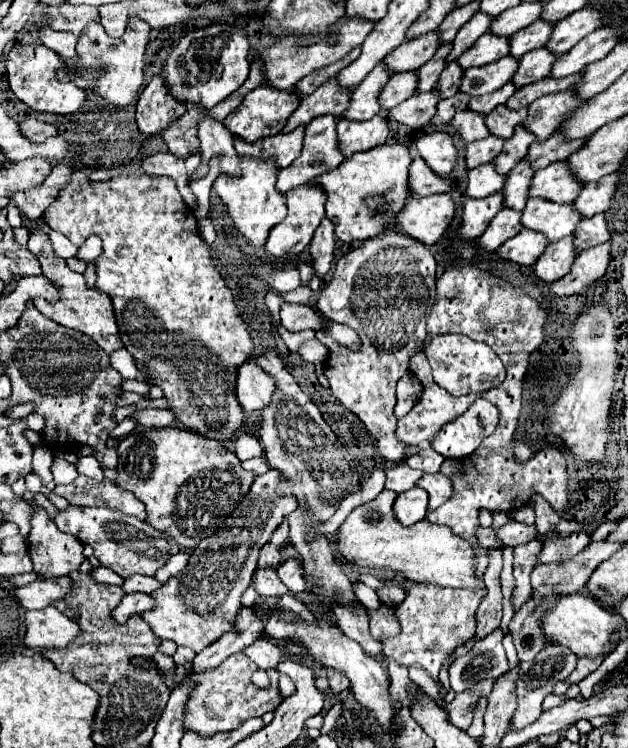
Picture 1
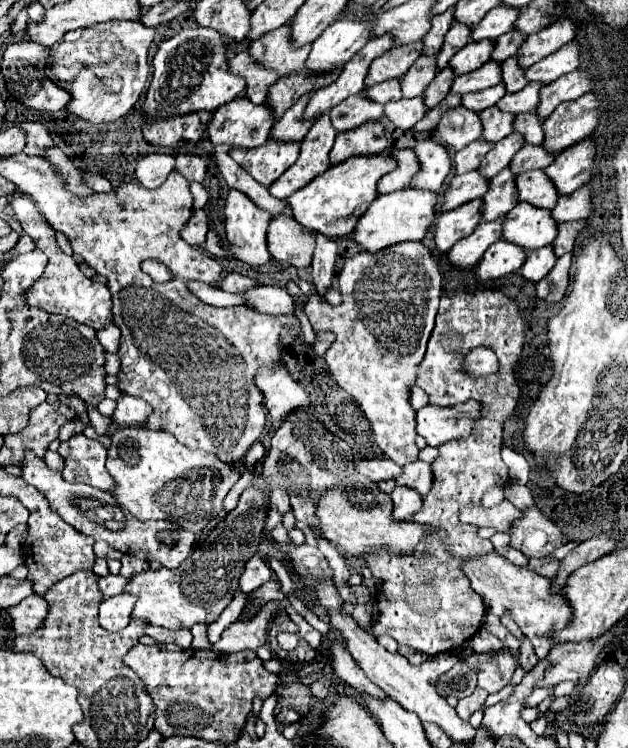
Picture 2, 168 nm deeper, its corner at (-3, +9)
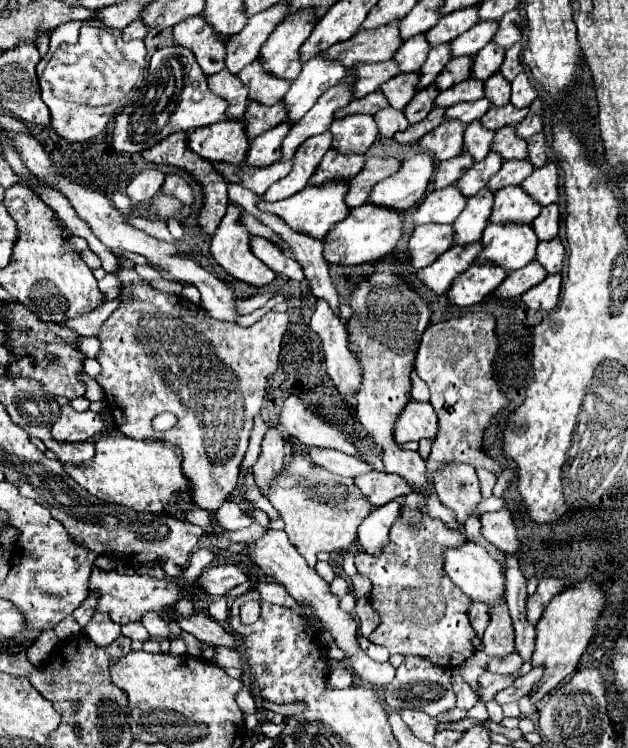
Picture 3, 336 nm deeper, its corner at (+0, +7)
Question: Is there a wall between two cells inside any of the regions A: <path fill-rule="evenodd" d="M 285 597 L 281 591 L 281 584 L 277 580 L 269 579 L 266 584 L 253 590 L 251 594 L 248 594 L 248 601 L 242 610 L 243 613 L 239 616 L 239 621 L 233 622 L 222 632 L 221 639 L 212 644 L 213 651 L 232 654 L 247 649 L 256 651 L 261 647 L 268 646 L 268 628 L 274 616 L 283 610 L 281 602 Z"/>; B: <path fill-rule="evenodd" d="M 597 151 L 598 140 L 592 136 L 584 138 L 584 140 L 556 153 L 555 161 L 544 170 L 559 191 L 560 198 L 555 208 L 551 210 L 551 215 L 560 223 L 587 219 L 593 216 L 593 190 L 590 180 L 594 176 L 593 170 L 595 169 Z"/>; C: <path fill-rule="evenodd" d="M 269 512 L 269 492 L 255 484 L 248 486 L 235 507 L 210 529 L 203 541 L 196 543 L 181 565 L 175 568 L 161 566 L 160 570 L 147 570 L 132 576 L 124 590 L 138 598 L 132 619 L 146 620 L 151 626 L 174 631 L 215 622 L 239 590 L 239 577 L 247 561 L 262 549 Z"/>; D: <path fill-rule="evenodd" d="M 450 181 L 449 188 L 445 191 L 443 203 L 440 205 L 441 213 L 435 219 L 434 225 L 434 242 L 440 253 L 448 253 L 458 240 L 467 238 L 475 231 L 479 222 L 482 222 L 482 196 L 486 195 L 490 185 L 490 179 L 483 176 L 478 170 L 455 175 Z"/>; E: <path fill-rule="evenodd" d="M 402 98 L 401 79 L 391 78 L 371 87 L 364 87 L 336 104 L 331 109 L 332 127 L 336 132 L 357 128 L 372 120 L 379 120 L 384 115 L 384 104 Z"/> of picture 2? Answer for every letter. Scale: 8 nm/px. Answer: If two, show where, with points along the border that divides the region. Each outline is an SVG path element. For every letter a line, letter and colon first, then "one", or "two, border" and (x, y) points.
A: two, border (280, 603), (277, 600), (269, 601), (251, 619), (239, 621)
B: two, border (589, 183), (583, 183), (577, 189), (560, 195)
C: one
D: two, border (481, 198), (470, 199), (448, 210), (441, 211)
E: two, border (367, 87), (366, 95), (383, 104)

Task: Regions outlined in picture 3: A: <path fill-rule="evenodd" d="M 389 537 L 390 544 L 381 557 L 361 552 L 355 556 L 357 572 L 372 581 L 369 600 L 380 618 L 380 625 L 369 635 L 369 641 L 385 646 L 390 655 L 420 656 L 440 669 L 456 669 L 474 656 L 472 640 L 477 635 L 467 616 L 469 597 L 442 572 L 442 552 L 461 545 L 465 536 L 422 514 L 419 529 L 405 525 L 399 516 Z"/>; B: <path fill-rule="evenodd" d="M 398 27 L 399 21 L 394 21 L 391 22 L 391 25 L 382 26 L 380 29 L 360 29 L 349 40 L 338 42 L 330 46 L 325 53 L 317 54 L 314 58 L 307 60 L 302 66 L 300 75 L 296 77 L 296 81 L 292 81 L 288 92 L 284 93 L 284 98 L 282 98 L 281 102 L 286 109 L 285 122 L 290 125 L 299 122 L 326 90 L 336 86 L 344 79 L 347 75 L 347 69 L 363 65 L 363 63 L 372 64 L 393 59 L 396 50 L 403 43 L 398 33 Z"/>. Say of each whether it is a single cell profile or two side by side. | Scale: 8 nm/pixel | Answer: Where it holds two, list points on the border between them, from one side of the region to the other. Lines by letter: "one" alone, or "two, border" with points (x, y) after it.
A: one
B: two, border (324, 53), (325, 57), (336, 60), (346, 69)

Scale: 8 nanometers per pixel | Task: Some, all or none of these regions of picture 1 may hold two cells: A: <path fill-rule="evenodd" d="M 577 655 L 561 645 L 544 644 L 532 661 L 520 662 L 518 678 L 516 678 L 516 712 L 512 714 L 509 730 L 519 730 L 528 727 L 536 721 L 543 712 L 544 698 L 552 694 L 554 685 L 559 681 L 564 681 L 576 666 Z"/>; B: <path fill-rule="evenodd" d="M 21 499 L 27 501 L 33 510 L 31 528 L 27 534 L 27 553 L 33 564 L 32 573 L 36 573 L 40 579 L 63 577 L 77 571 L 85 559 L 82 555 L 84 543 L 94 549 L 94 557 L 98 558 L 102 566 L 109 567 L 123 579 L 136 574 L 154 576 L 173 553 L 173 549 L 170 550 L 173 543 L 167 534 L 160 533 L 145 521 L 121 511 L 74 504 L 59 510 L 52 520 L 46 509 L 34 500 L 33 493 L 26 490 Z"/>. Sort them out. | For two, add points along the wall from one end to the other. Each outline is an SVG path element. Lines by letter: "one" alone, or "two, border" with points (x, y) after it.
A: one
B: two, border (54, 520), (53, 523), (60, 530), (72, 534), (83, 544)

